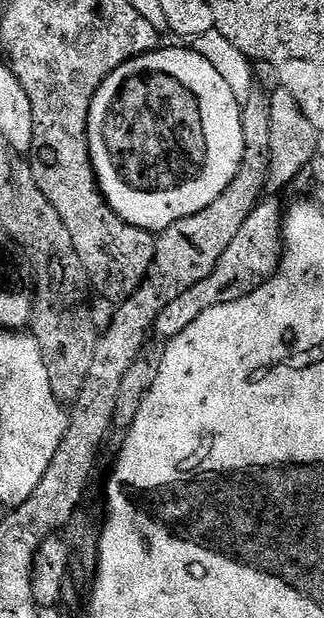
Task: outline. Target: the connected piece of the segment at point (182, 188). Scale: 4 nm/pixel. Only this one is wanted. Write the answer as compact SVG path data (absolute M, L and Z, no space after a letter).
M161 47L152 53L131 59L120 65L115 71L111 71L111 75L107 75L107 79L103 79L99 91L95 91L89 112L89 154L93 160L97 184L101 187L101 193L105 196L106 203L124 221L140 229L148 229L154 235L171 227L171 223L175 223L179 219L187 219L187 215L195 215L199 211L203 211L203 207L215 203L215 199L219 199L219 195L223 195L223 191L227 191L227 183L231 183L231 179L235 179L235 171L239 171L239 163L243 159L245 144L243 143L241 107L242 102L238 101L236 95L231 91L231 87L227 87L223 83L223 77L219 75L219 71L215 71L215 67L211 67L211 63L207 63L207 59L203 59L203 55L193 52L189 47L185 47L185 49Z

